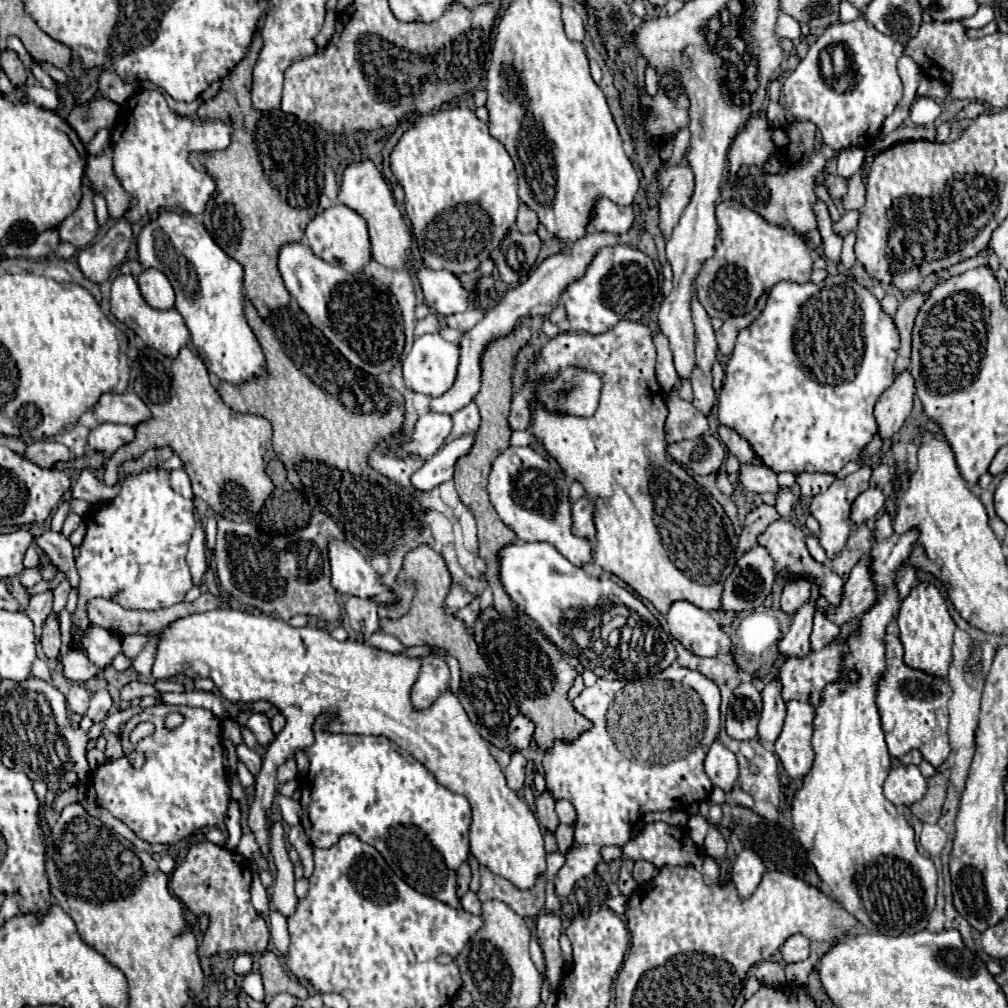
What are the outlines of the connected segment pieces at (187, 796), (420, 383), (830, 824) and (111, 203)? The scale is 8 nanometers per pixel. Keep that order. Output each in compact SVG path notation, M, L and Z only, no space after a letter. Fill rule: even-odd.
M145 708L139 716L133 716L127 722L121 734L123 756L91 770L89 782L95 790L97 804L109 810L117 820L121 820L127 828L131 828L139 838L147 842L173 844L201 828L223 826L223 818L231 802L231 790L223 768L223 746L219 734L219 720L205 708ZM175 710L185 716L185 722L175 730L167 730L163 718ZM145 720L155 724L155 732L141 742L131 744L131 730ZM131 752L145 754L145 764L139 770L135 770L129 762Z
M441 334L419 336L413 344L413 350L403 360L403 380L413 392L423 392L429 396L443 396L447 388L453 386L459 366L459 346L441 338Z
M883 512L875 522L875 544L871 548L871 570L873 580L879 590L879 600L871 606L859 626L859 632L847 638L849 654L843 658L845 668L857 670L861 674L859 682L851 684L847 680L829 684L823 692L823 700L817 706L815 714L815 762L811 772L803 778L795 802L791 808L791 820L795 828L797 840L809 852L809 860L815 866L823 884L831 888L831 896L851 914L855 916L869 932L879 932L885 936L901 936L915 934L927 928L929 916L935 908L937 898L937 870L931 858L919 854L915 844L913 828L907 824L905 816L883 796L883 782L891 770L891 758L887 752L885 736L881 730L879 712L875 706L877 680L885 672L885 644L883 634L891 620L895 620L899 612L895 574L901 562L909 556L913 544L917 542L917 532L911 530L903 536L893 532L893 520L887 512Z
M107 146L103 150L103 154L99 154L97 158L89 158L85 174L93 182L95 190L103 192L103 196L107 200L109 216L115 218L115 220L121 218L125 214L125 210L129 208L129 204L131 204L131 194L123 188L121 180L115 176L111 146Z

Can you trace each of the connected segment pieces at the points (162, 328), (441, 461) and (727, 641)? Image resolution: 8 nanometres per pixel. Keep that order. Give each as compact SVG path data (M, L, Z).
M131 274L117 276L113 280L113 284L111 284L111 300L109 302L111 302L111 314L119 322L123 322L131 330L135 330L135 334L141 336L147 346L159 350L163 356L177 358L179 350L189 344L189 338L191 336L189 336L189 330L187 330L181 314L175 308L171 308L171 310L155 310L155 308L151 308L143 300L143 296L139 292L139 286L137 286L137 280Z
M463 434L459 438L455 438L453 442L445 444L431 460L427 460L413 476L411 482L417 490L431 490L447 480L453 480L453 472L455 472L455 464L461 456L469 454L471 446L475 442L475 434Z
M675 602L667 612L669 632L695 656L731 654L731 638L721 630L713 614L689 602Z

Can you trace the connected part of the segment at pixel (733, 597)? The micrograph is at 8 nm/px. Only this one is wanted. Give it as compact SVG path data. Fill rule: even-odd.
M753 546L751 550L747 550L747 552L737 560L735 570L733 570L731 576L725 580L723 606L721 606L721 610L743 612L743 610L753 610L753 608L761 606L763 600L769 596L773 582L775 582L775 562L773 562L771 554L769 554L767 548L763 548L763 546Z

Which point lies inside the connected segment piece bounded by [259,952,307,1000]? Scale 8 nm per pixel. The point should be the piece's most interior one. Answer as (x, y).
(275, 981)

